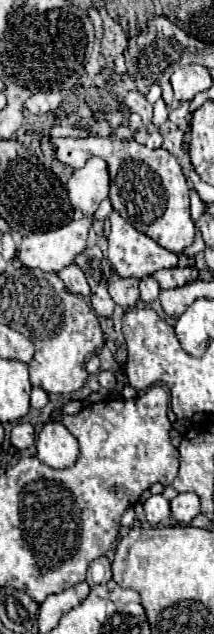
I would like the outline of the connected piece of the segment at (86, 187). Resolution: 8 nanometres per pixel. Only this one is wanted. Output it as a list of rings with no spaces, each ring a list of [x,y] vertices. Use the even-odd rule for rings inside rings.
[[[90,157],[82,169],[76,169],[66,183],[68,199],[74,209],[92,215],[98,205],[108,197],[110,177],[106,163],[100,157]]]

